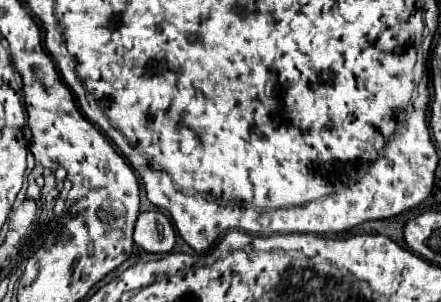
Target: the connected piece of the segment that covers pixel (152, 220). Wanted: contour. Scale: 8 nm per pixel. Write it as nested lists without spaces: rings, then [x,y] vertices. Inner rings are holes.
[[[160,210],[140,212],[134,226],[134,242],[152,254],[166,254],[174,248],[174,228]]]

